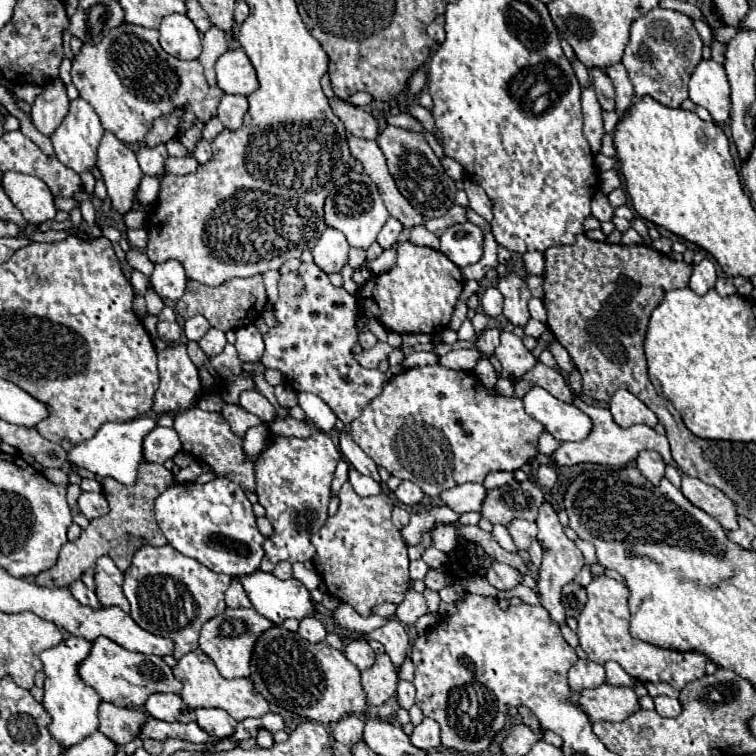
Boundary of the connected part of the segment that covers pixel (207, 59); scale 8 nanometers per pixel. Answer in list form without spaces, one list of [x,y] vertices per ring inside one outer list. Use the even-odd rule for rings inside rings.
[[[213,25],[213,27],[203,35],[201,43],[203,43],[203,53],[201,53],[199,61],[201,61],[201,65],[205,67],[205,77],[207,77],[207,81],[209,81],[211,85],[217,85],[217,81],[215,81],[215,69],[213,69],[213,67],[215,67],[215,61],[229,49],[229,47],[227,47],[225,33]]]

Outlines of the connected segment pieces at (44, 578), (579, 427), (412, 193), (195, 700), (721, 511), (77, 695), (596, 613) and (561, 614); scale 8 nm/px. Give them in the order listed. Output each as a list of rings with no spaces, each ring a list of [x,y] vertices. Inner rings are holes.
[[[147,461],[141,463],[139,479],[131,487],[121,485],[119,481],[115,481],[111,477],[105,477],[101,485],[103,485],[103,493],[109,501],[111,511],[103,517],[93,519],[87,525],[87,529],[81,531],[79,541],[73,541],[73,543],[67,541],[59,551],[59,559],[57,559],[55,567],[39,573],[35,577],[35,583],[43,585],[43,587],[69,587],[89,567],[93,567],[95,559],[99,559],[101,555],[109,555],[115,561],[115,565],[125,573],[129,569],[131,557],[137,549],[141,549],[143,545],[153,545],[153,547],[165,545],[167,539],[163,537],[163,533],[157,527],[155,515],[153,515],[153,503],[155,503],[155,497],[161,495],[171,485],[171,481],[173,481],[171,471],[167,471],[163,465],[147,463]]]
[[[531,385],[523,397],[523,405],[557,441],[581,441],[591,431],[591,419],[581,409],[559,401],[543,387]]]
[[[387,125],[377,137],[377,145],[381,147],[387,159],[387,167],[397,183],[397,189],[411,203],[411,207],[423,215],[425,221],[433,217],[443,217],[453,207],[457,191],[455,181],[443,171],[439,159],[435,157],[433,149],[429,147],[429,143],[421,133]]]
[[[193,651],[193,653],[183,655],[177,661],[177,665],[173,667],[173,675],[175,675],[177,681],[183,683],[181,699],[191,709],[221,707],[237,721],[243,721],[247,717],[263,717],[265,713],[269,713],[269,703],[263,699],[261,693],[255,691],[255,687],[249,679],[223,679],[219,675],[215,663],[203,651]]]
[[[683,475],[681,493],[695,507],[703,509],[713,519],[717,519],[721,523],[721,527],[725,527],[727,531],[735,531],[739,527],[739,523],[737,523],[737,511],[735,511],[733,501],[723,491],[719,491],[717,487],[707,485],[701,479],[693,479],[693,477]]]
[[[69,637],[67,641],[61,641],[59,645],[45,649],[41,653],[43,661],[43,673],[45,673],[45,697],[43,697],[43,707],[51,717],[51,723],[47,725],[51,737],[63,745],[63,749],[69,749],[71,745],[83,741],[91,733],[97,731],[99,719],[97,719],[97,709],[99,709],[99,695],[81,681],[77,673],[77,665],[89,655],[91,651],[91,641],[81,639],[81,637]]]
[[[605,575],[595,577],[587,585],[587,603],[581,615],[577,617],[579,645],[587,653],[587,657],[599,665],[605,665],[607,661],[617,661],[631,677],[643,683],[665,681],[677,691],[681,691],[687,683],[701,679],[705,675],[705,663],[707,663],[707,659],[701,653],[669,651],[631,637],[627,597],[629,597],[629,589],[625,587],[625,583]]]
[[[549,503],[541,505],[537,525],[539,525],[537,541],[543,547],[543,563],[541,563],[541,571],[539,571],[539,593],[541,593],[539,597],[541,597],[541,605],[549,611],[553,621],[557,625],[561,625],[565,621],[565,611],[563,611],[561,599],[559,599],[561,597],[561,587],[567,585],[569,581],[573,581],[573,577],[583,569],[583,555],[575,547],[575,543],[569,541],[567,535],[563,533],[563,527],[557,519],[557,513],[553,511],[553,507]]]

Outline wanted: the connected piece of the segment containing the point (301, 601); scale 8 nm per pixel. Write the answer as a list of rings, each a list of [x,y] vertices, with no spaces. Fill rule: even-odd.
[[[255,571],[237,577],[255,611],[275,625],[285,619],[303,619],[315,611],[309,591],[297,579],[277,579],[273,573]]]

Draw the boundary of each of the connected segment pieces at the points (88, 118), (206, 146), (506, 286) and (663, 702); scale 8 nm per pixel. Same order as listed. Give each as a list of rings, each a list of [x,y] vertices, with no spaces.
[[[77,97],[71,101],[65,121],[49,137],[55,149],[55,155],[61,163],[71,167],[77,173],[91,171],[97,163],[97,147],[101,143],[105,129],[93,107]]]
[[[201,139],[201,141],[197,143],[195,151],[193,151],[193,157],[195,157],[199,163],[207,163],[207,161],[211,161],[211,143],[205,141],[205,139]]]
[[[507,273],[503,277],[497,279],[495,285],[503,297],[505,297],[505,305],[503,305],[503,315],[513,323],[513,325],[521,325],[525,327],[529,321],[529,309],[527,303],[531,299],[531,291],[527,287],[527,281],[519,275]]]
[[[657,695],[657,697],[653,697],[653,703],[655,703],[655,711],[661,717],[677,717],[681,713],[681,703],[677,699],[671,699],[671,697],[665,697],[665,695]]]

